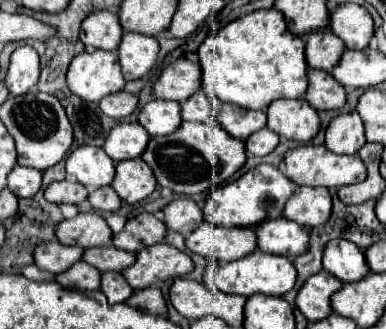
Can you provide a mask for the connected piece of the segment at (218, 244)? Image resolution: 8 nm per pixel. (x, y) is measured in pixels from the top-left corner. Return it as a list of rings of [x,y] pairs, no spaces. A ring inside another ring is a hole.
[[[203,221],[185,241],[187,249],[217,261],[243,259],[257,249],[257,235],[251,227],[217,227]]]

